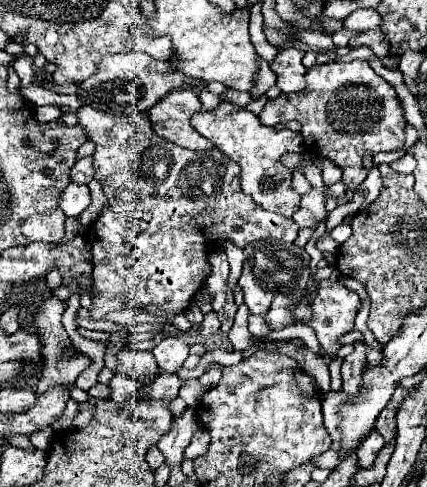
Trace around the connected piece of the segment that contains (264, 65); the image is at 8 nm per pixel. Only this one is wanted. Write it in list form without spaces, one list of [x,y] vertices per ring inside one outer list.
[[[258,58],[258,64],[260,64],[260,70],[258,70],[256,78],[254,78],[252,90],[249,91],[249,93],[252,94],[252,98],[264,96],[270,86],[276,84],[276,74],[268,68],[268,62],[262,60],[262,58]]]

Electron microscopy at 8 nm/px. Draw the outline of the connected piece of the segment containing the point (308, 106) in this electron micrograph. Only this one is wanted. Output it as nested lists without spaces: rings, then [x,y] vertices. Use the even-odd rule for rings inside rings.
[[[354,60],[350,64],[340,64],[340,62],[328,62],[324,66],[312,66],[306,72],[306,88],[302,92],[294,92],[294,94],[280,94],[274,100],[268,100],[266,106],[262,108],[262,112],[258,114],[258,120],[266,126],[276,126],[276,124],[284,124],[288,120],[296,120],[302,124],[302,138],[306,146],[314,146],[314,150],[308,150],[314,156],[322,156],[328,158],[332,162],[336,162],[336,166],[340,166],[344,170],[342,180],[346,184],[348,190],[356,190],[364,178],[366,172],[362,170],[362,156],[364,152],[390,152],[390,150],[400,150],[404,144],[404,112],[400,108],[398,96],[392,88],[392,84],[388,84],[384,78],[380,78],[368,62],[364,60]]]

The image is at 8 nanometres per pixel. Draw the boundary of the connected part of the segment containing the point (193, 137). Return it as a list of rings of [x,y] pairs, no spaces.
[[[172,90],[162,102],[158,102],[158,106],[150,108],[148,118],[158,136],[188,150],[208,150],[212,144],[190,126],[190,114],[200,108],[202,104],[196,92]]]

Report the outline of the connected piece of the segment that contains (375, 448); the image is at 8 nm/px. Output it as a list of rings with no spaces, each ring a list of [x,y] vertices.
[[[372,428],[372,432],[368,434],[368,438],[362,442],[362,446],[358,448],[358,460],[360,460],[360,466],[362,468],[370,468],[376,454],[380,452],[380,448],[384,446],[384,440],[382,436]]]

